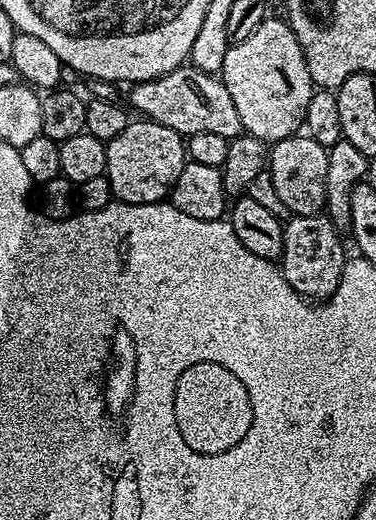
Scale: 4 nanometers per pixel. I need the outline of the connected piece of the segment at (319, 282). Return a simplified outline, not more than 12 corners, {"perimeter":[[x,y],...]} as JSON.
{"perimeter":[[330,216],[283,226],[285,282],[312,302],[332,296],[348,253]]}

